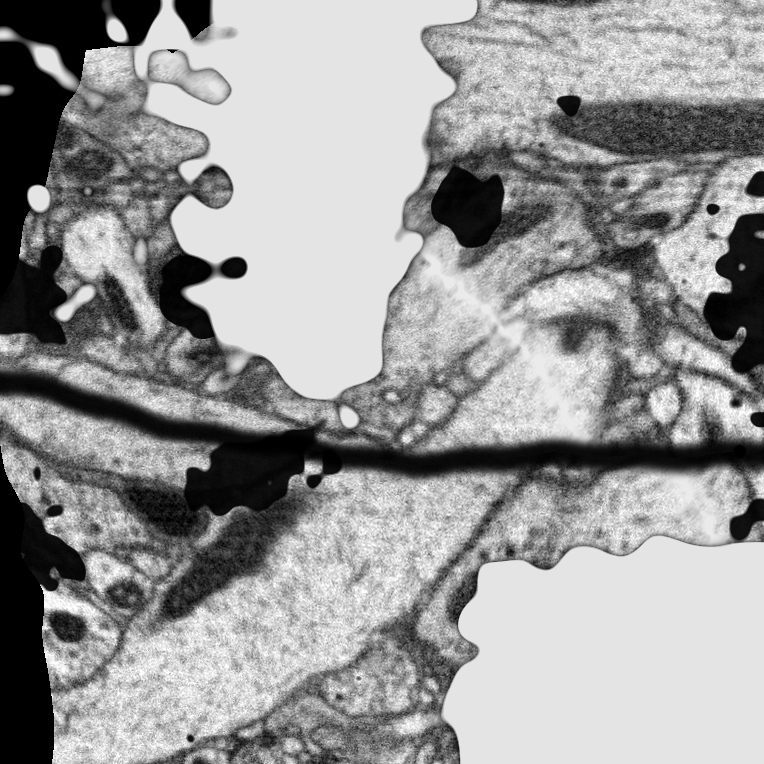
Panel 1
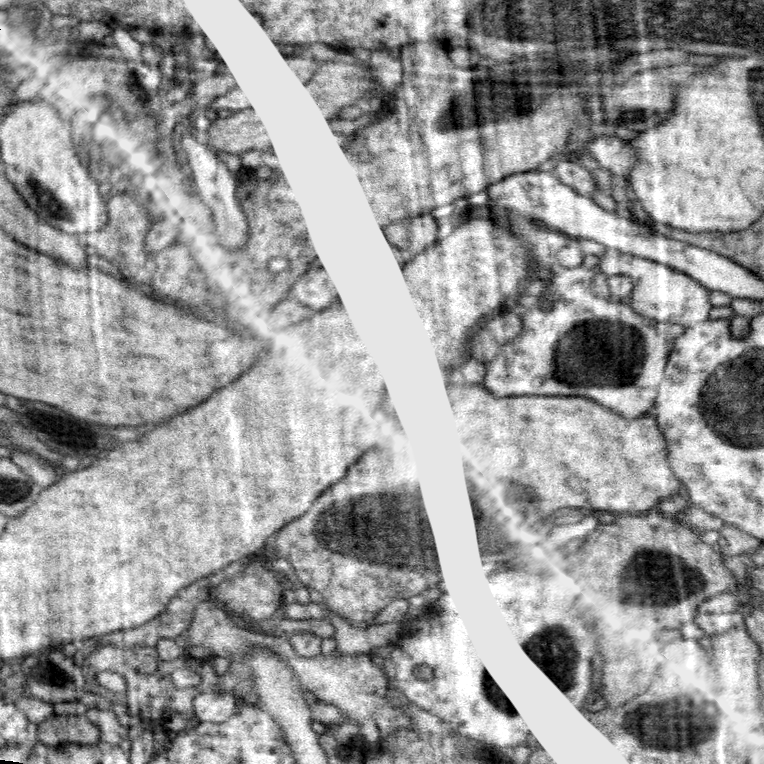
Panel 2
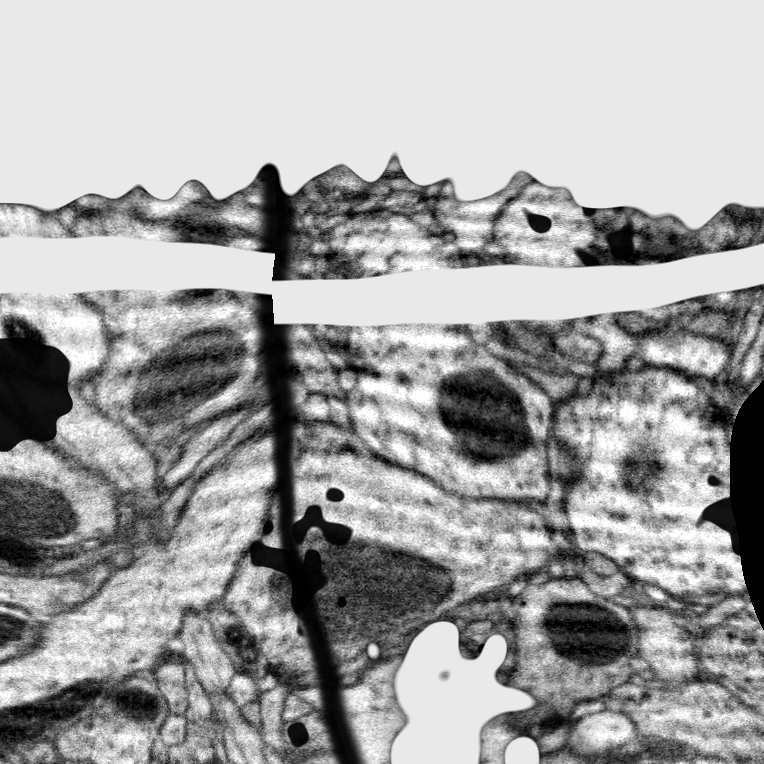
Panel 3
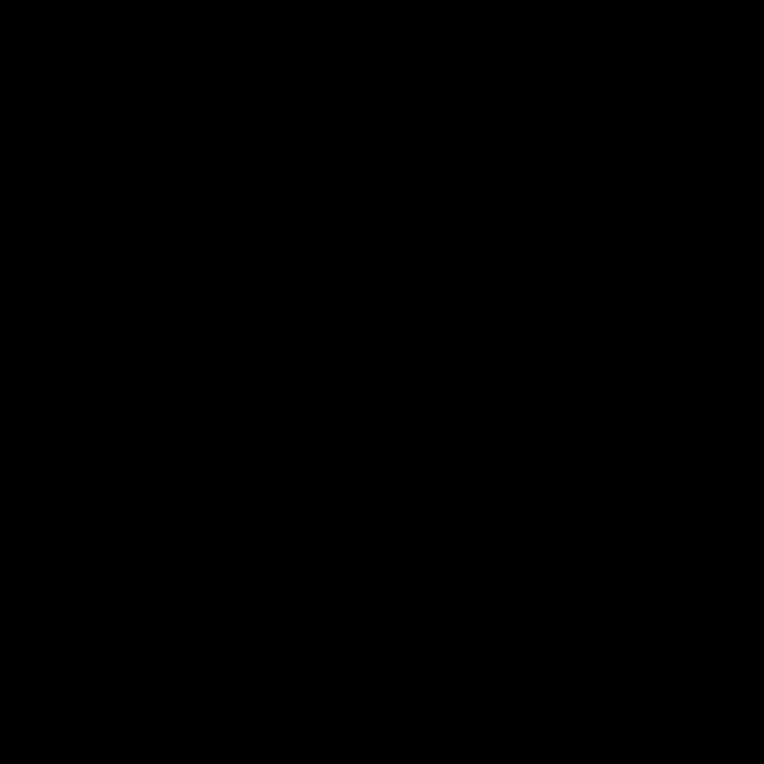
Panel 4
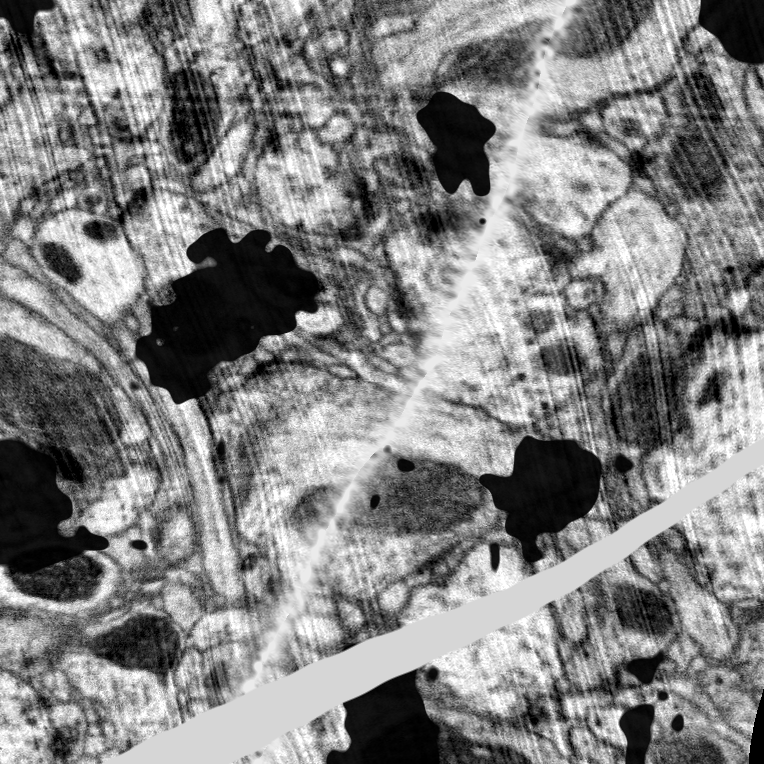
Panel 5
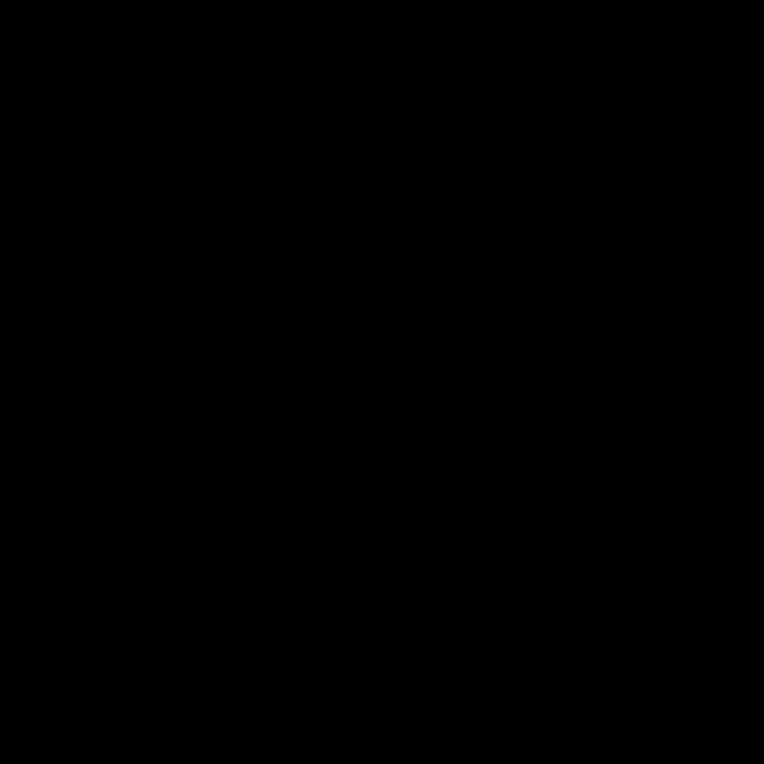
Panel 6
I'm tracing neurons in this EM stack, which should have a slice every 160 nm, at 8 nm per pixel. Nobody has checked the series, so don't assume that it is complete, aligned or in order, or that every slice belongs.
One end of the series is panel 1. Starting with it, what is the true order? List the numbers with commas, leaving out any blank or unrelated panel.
1, 2, 3, 5

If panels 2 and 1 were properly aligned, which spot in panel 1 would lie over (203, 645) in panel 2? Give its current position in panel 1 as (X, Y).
(335, 744)

